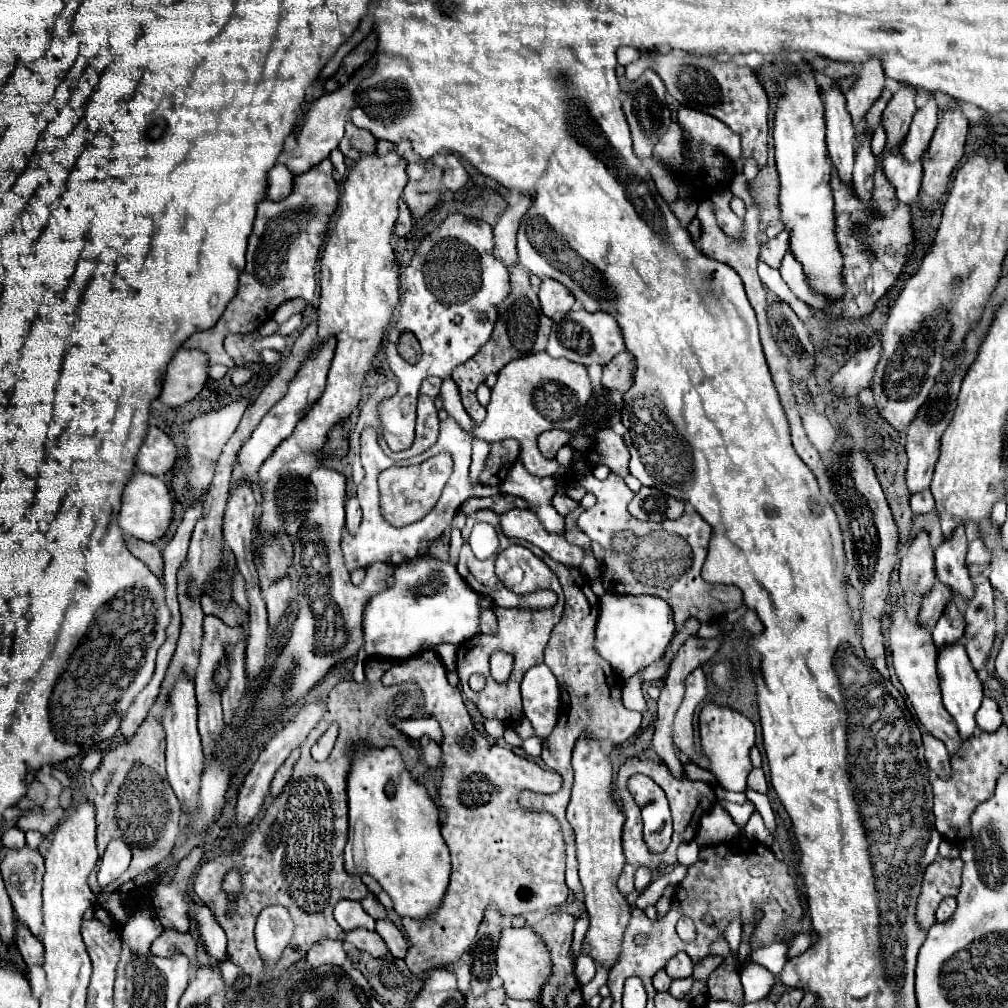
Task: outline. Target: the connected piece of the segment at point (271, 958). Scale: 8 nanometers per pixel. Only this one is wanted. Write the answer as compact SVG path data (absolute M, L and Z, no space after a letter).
M271 905L259 913L255 939L265 969L273 969L277 965L285 947L291 943L293 929L293 919L289 911L285 911L281 905Z

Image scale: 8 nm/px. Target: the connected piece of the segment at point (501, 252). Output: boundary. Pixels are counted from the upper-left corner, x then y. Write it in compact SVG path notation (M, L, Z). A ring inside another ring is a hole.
M519 195L515 203L507 207L507 211L501 215L497 225L493 227L495 237L495 249L493 255L509 269L517 265L517 247L515 247L515 235L521 223L521 217L527 213L531 205L531 199L527 195Z

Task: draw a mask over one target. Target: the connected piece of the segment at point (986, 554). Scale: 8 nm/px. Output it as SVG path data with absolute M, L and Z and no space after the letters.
M975 539L969 543L969 553L967 553L967 567L971 577L977 577L983 569L987 569L991 563L991 551L987 551L987 545L983 539Z

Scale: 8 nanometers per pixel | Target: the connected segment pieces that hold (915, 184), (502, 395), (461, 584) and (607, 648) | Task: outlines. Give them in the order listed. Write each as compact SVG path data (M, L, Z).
M897 146L889 153L888 150L885 151L881 167L883 167L883 173L887 175L887 181L895 189L897 201L911 205L921 185L921 175L923 175L921 159L915 163L903 161L899 146Z
M533 353L527 357L519 357L511 363L507 363L499 371L497 383L491 393L491 403L487 405L487 417L481 425L475 425L463 411L463 405L461 405L461 399L457 393L457 385L453 383L453 379L443 381L443 385L441 385L441 397L443 397L445 411L473 437L473 461L469 467L471 485L479 483L479 475L483 471L483 463L489 453L489 443L503 441L503 439L517 439L521 443L519 461L523 463L523 467L527 467L527 471L531 471L531 475L555 477L559 463L555 459L549 461L549 459L541 457L541 453L537 449L537 437L543 431L555 429L555 427L565 429L565 431L581 429L581 427L561 427L567 417L565 407L571 405L573 409L577 409L577 407L585 405L591 399L591 395L593 395L593 385L589 381L585 365L573 363L563 357L553 359L547 353Z
M415 557L407 563L395 567L395 585L387 591L375 595L363 615L363 633L365 633L365 651L367 655L379 655L385 659L409 659L419 653L423 647L433 649L439 643L459 645L465 639L471 639L479 633L479 595L465 583L457 569L445 561L433 557Z
M607 591L599 599L599 619L595 629L595 651L613 667L615 673L619 673L623 679L635 675L639 669L651 665L655 659L659 659L669 641L673 639L673 611L671 607L651 595L615 595Z

